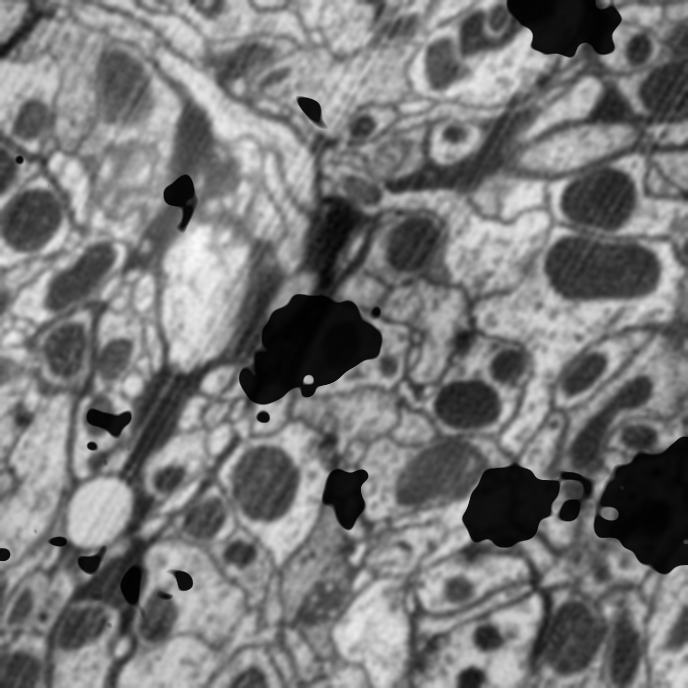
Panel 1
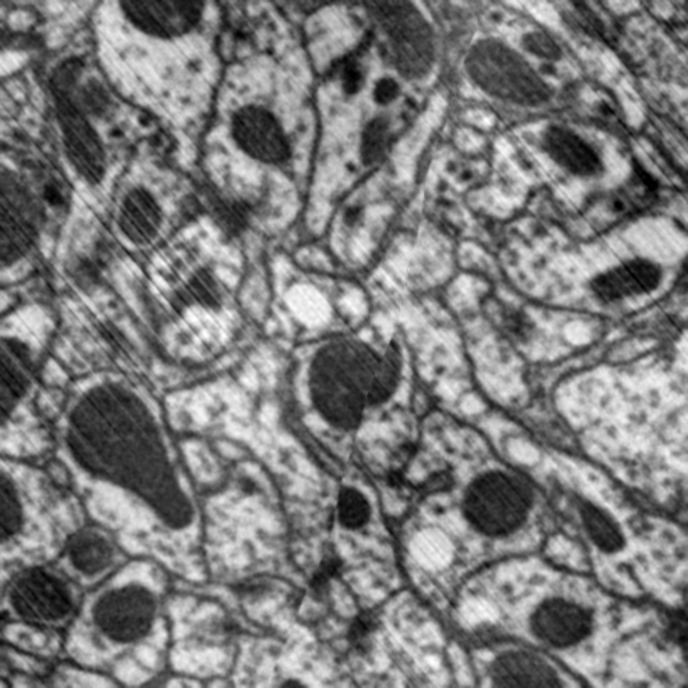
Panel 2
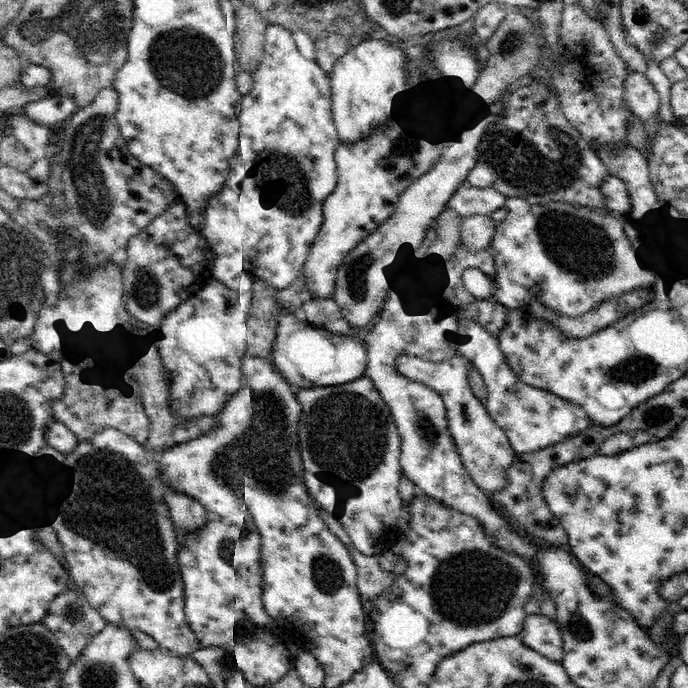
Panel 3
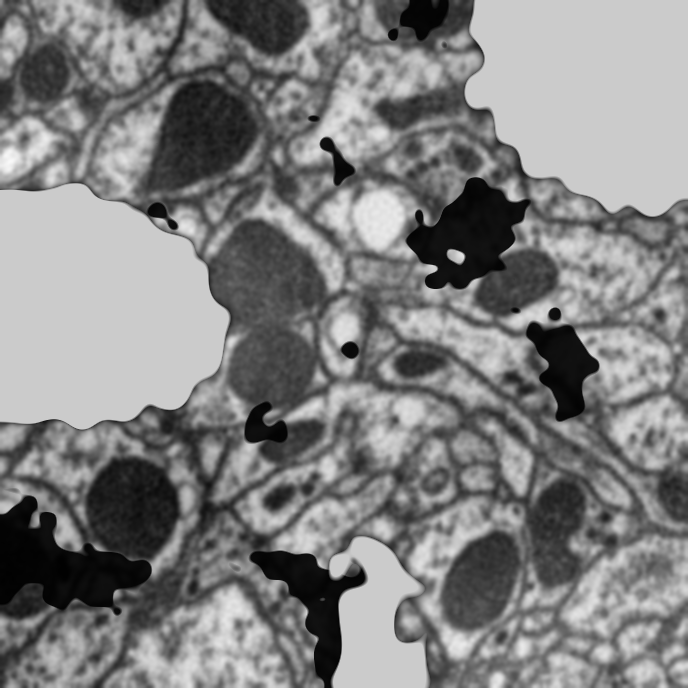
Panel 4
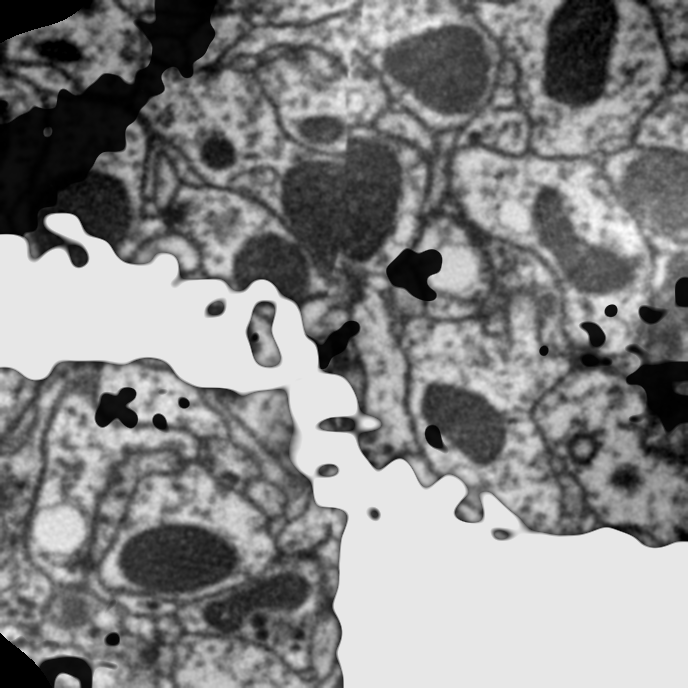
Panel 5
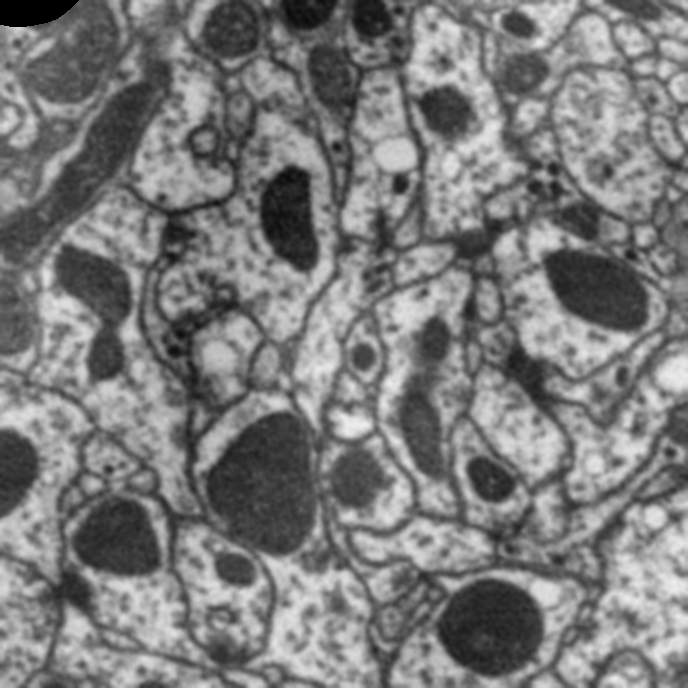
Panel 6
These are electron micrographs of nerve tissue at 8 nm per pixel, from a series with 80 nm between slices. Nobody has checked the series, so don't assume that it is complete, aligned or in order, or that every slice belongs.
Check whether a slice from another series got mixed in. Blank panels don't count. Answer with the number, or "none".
1

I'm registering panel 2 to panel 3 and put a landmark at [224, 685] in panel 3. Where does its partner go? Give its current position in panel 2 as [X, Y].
[245, 615]

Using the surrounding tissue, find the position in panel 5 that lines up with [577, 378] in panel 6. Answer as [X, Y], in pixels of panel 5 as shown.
[140, 474]

